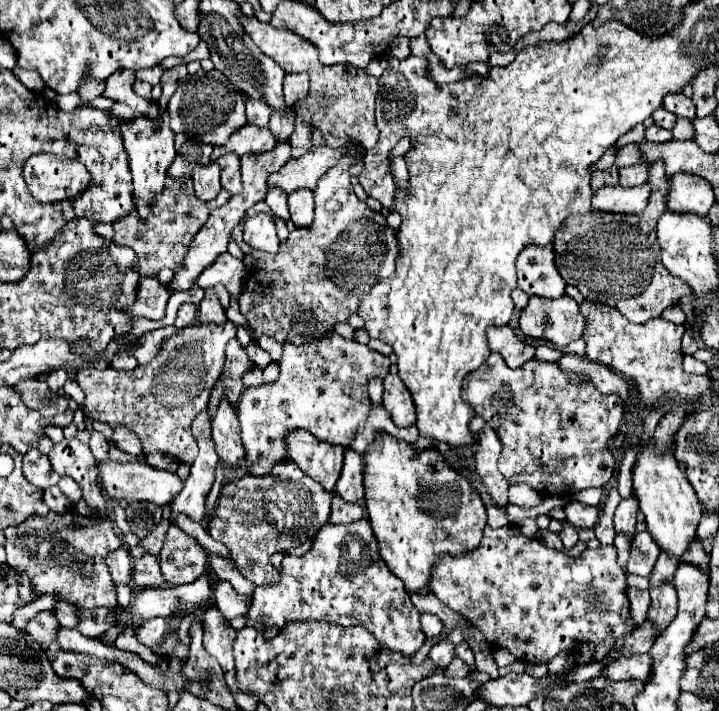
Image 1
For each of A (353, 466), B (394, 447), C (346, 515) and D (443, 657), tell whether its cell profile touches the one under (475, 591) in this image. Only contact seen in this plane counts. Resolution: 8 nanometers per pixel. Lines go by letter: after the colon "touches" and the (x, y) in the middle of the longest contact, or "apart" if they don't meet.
A: apart
B: touches (455, 556)
C: apart
D: apart

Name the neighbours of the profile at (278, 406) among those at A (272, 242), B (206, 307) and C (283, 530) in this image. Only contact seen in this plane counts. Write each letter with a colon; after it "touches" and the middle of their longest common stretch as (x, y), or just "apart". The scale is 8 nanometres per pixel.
A: apart
B: apart
C: touches (269, 471)

